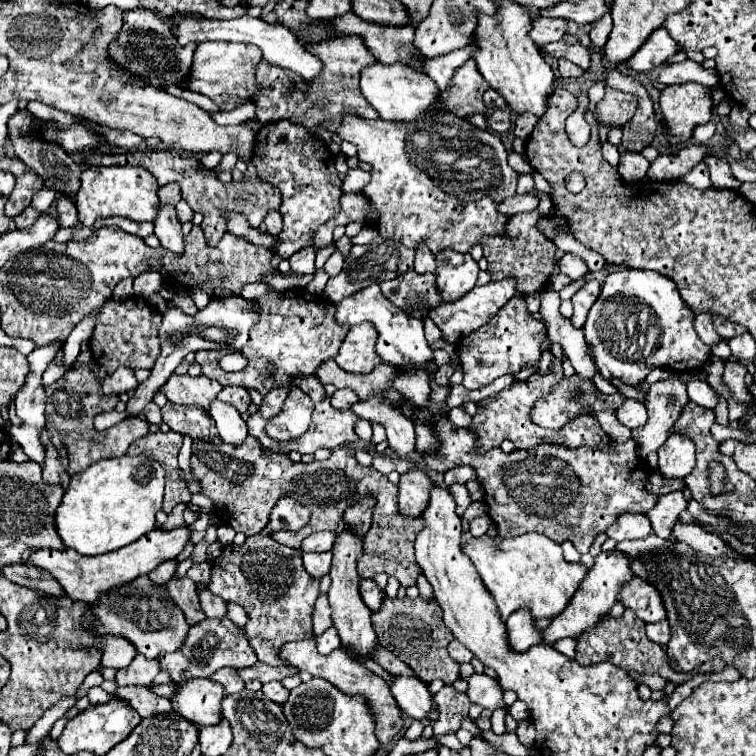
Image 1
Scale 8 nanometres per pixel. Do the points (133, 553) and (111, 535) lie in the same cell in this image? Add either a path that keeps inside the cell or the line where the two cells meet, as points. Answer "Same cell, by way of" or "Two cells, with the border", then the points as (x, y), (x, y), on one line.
Two cells, with the border (75, 550), (86, 556), (107, 554), (126, 547), (128, 544), (132, 544), (132, 542), (136, 542), (138, 538), (145, 536), (156, 528)

